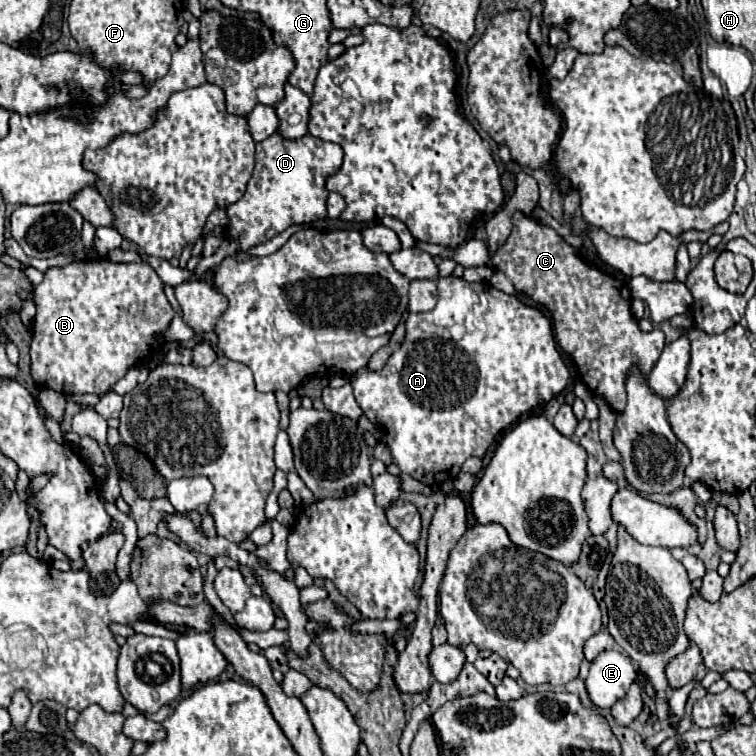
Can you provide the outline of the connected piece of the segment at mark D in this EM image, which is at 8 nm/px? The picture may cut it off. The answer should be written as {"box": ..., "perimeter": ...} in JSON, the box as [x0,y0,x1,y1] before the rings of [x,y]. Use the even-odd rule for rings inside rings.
{"box":[227,132,343,250],"perimeter":[[[275,132],[273,136],[257,144],[255,158],[255,172],[247,184],[243,198],[227,208],[227,216],[231,216],[227,238],[231,228],[231,238],[241,244],[241,250],[249,250],[251,246],[271,240],[293,224],[327,218],[325,202],[329,192],[325,188],[325,180],[341,166],[343,150],[339,144],[319,140],[311,134],[305,134],[301,140],[285,140]]]}

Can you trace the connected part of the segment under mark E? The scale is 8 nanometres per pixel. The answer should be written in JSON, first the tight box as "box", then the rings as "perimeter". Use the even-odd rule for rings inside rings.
{"box":[585,650,637,708],"perimeter":[[[621,650],[601,652],[589,668],[585,680],[591,702],[597,708],[611,708],[621,696],[629,692],[629,686],[637,678],[637,670],[631,658]]]}

